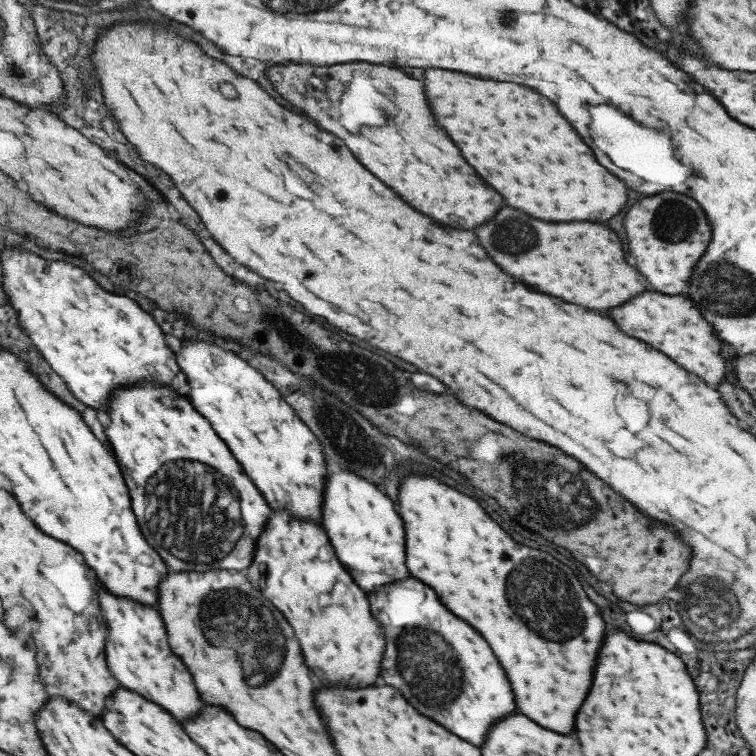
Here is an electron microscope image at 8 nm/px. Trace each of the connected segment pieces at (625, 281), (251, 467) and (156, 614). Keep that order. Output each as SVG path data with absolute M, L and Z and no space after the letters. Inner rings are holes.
M505 206L495 218L477 228L481 244L505 272L525 280L539 292L547 292L595 310L607 310L625 304L631 296L643 292L635 270L625 258L619 236L607 226L593 222L545 222L527 212ZM513 224L513 230L511 230ZM513 232L513 244L511 244ZM531 276L539 278L531 278Z
M185 340L176 356L181 370L189 378L192 403L201 408L201 414L207 416L213 428L227 442L237 460L244 466L245 472L269 500L273 510L287 508L292 514L297 512L297 516L305 516L305 519L317 520L315 523L324 525L322 508L325 502L325 481L329 472L323 456L323 446L319 438L311 432L311 427L301 420L296 409L273 386L273 381L269 381L249 362L245 362L239 354L205 340Z
M103 583L97 590L101 596L101 612L105 616L105 624L109 626L107 656L113 676L117 676L125 688L145 692L149 700L165 704L165 708L169 708L177 720L189 720L191 716L199 714L203 708L201 694L195 688L193 674L169 644L168 627L159 609L129 597L115 595Z

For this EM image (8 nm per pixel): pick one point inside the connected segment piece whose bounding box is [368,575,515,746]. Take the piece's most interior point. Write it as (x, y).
(425, 640)

